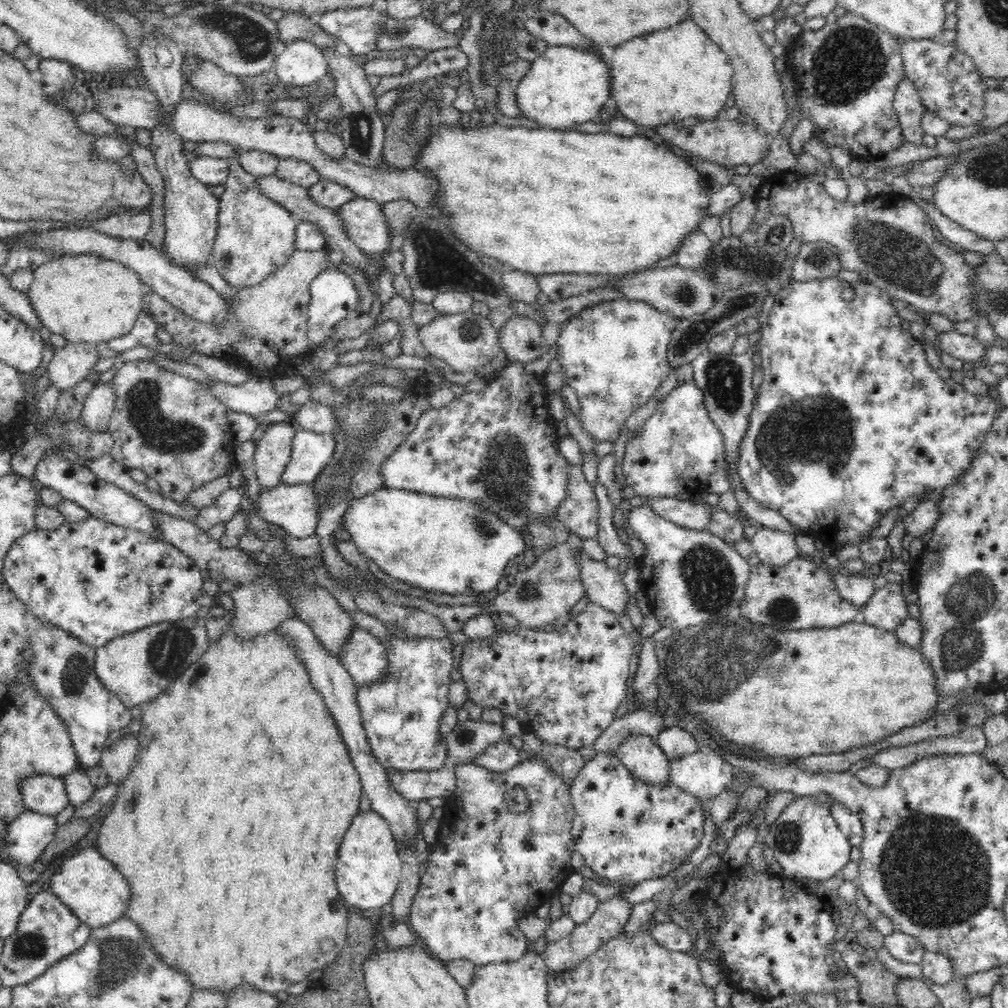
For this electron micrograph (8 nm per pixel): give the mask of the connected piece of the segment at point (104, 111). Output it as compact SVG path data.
M124 85L99 92L94 87L93 93L99 102L94 110L118 127L130 125L152 130L162 122L160 100L148 88Z

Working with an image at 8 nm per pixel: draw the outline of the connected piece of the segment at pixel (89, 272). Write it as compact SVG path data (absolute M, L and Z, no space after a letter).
M63 255L40 265L34 270L34 282L26 295L42 324L54 334L61 334L70 343L89 342L102 346L113 338L128 334L138 320L143 309L143 296L146 288L142 279L133 270L126 268L121 262L108 260L103 256Z

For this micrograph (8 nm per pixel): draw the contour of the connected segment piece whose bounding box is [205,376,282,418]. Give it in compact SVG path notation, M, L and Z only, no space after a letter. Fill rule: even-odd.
M252 376L246 384L234 386L218 381L215 385L205 384L205 389L229 411L241 412L258 417L276 409L282 394L270 385L267 378Z

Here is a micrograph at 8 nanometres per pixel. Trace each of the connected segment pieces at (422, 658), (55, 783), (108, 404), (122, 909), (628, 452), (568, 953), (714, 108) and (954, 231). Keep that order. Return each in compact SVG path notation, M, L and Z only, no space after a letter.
M384 623L390 640L384 644L388 653L388 672L382 680L368 686L357 686L358 703L362 713L362 725L372 753L384 768L398 771L431 771L442 768L447 762L447 744L439 740L439 726L444 710L449 705L448 695L451 683L450 674L454 670L454 645L450 639L410 639L404 637L400 627L394 623Z
M28 776L24 780L19 780L19 784L26 809L56 816L71 804L61 777Z
M97 382L85 400L81 423L94 432L109 432L108 424L114 412L117 394L111 382Z
M86 847L72 857L65 858L50 878L49 888L91 929L112 924L114 920L124 917L132 898L126 877L94 847Z
M696 381L680 383L665 395L657 404L656 411L645 420L643 425L633 433L633 438L625 448L621 463L623 474L629 488L637 498L636 502L644 503L658 496L680 496L691 500L696 494L706 494L709 490L708 476L726 467L725 444L723 434L710 418L702 389Z
M614 895L604 902L600 902L598 909L592 915L590 920L584 924L576 925L572 932L560 940L549 942L542 950L541 957L545 960L550 971L561 971L574 968L580 961L586 960L596 952L600 946L606 944L611 938L620 935L632 914L633 904L630 904L626 898Z
M684 18L678 26L622 42L609 50L608 57L613 77L611 104L619 110L621 118L654 129L686 118L714 121L724 115L726 100L733 91L733 66L725 52L691 18Z
M918 200L918 203L929 219L934 221L942 238L946 238L950 240L950 242L954 242L954 244L958 244L966 250L970 250L970 252L980 252L982 254L996 253L996 245L994 245L993 240L988 240L983 236L970 232L968 229L960 227L956 222L944 216L940 210L937 210L936 207L930 203L926 203L922 200Z

